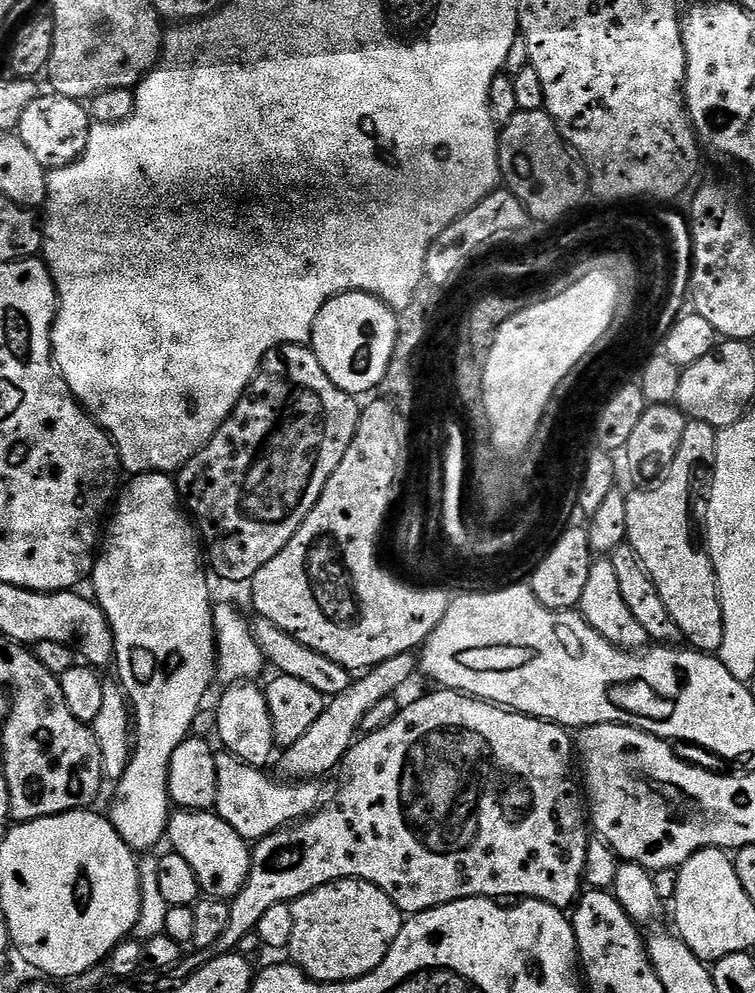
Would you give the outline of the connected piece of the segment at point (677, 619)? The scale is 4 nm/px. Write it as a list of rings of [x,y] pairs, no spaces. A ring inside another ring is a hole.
[[[689,420],[682,434],[682,446],[678,446],[678,454],[662,479],[645,487],[645,492],[629,491],[626,502],[626,543],[638,554],[640,565],[650,574],[654,586],[658,586],[658,594],[666,602],[666,610],[670,610],[670,618],[679,626],[683,639],[695,651],[709,654],[719,653],[722,646],[722,606],[712,559],[692,541],[688,503],[692,500],[692,471],[699,464],[711,465],[716,457],[717,431],[701,420]]]

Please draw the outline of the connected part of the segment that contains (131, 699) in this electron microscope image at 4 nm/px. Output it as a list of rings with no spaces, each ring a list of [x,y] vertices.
[[[142,472],[129,480],[132,481],[128,485],[125,483],[115,497],[112,521],[110,516],[102,551],[92,567],[90,585],[91,595],[112,627],[114,669],[120,675],[118,684],[134,717],[131,756],[125,773],[115,781],[112,805],[106,809],[106,815],[114,830],[118,830],[122,842],[126,842],[133,852],[145,854],[158,849],[156,847],[160,840],[162,844],[168,831],[170,758],[174,758],[174,750],[178,750],[180,743],[193,731],[195,715],[202,711],[200,703],[212,679],[217,679],[218,645],[216,627],[212,624],[214,599],[208,593],[209,573],[202,563],[202,544],[193,521],[182,507],[175,479],[166,472]]]

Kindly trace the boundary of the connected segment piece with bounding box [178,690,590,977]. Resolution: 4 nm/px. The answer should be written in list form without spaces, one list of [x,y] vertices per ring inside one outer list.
[[[435,691],[429,696],[422,697],[421,700],[414,701],[413,704],[405,703],[399,714],[386,726],[382,726],[382,730],[361,735],[353,743],[352,749],[340,762],[341,784],[337,786],[332,800],[325,799],[312,815],[306,816],[294,824],[289,824],[287,828],[282,828],[279,832],[270,834],[266,838],[255,841],[252,848],[252,865],[250,874],[246,878],[246,886],[242,886],[242,890],[228,904],[230,926],[226,926],[226,934],[222,934],[222,938],[218,938],[215,948],[202,948],[185,955],[178,965],[181,977],[194,974],[194,970],[206,966],[206,962],[210,962],[216,956],[236,952],[242,938],[256,931],[258,918],[262,918],[262,914],[266,914],[266,910],[270,910],[270,906],[291,904],[293,900],[318,890],[318,886],[326,886],[336,880],[370,882],[381,888],[405,914],[425,912],[455,900],[465,900],[475,896],[489,898],[516,896],[515,898],[525,900],[541,900],[561,910],[575,905],[584,884],[586,846],[590,839],[590,824],[586,819],[586,804],[582,799],[577,777],[576,780],[572,777],[574,740],[569,729],[561,728],[559,724],[552,724],[548,720],[524,716],[521,712],[513,712],[500,707],[499,704],[490,704],[487,700],[477,700],[476,697],[466,696],[462,692]]]

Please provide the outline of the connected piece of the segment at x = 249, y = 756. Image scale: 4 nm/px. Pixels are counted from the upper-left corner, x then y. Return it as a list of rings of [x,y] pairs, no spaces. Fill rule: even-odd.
[[[237,682],[231,686],[225,687],[224,693],[220,696],[220,701],[216,704],[216,732],[214,728],[214,736],[220,739],[219,747],[223,751],[234,754],[242,762],[246,762],[255,768],[267,769],[268,763],[273,763],[274,753],[277,751],[278,745],[274,738],[274,726],[270,718],[270,710],[268,703],[264,697],[264,688],[256,682]]]

